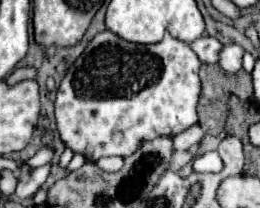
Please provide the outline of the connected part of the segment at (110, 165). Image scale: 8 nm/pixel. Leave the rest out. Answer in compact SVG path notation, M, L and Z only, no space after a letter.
M102 157L96 161L96 165L104 171L120 171L124 167L124 159L122 157Z

